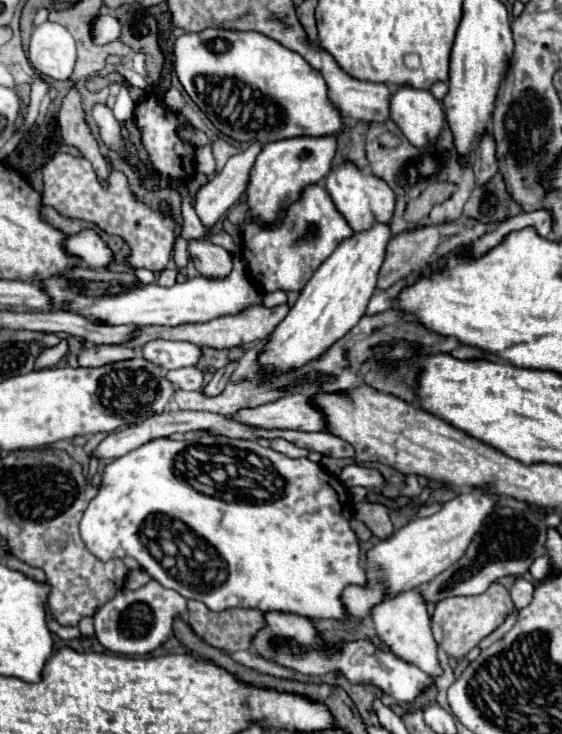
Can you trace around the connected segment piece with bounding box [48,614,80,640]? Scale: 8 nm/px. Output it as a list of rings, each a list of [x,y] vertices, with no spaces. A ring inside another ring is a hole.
[[[48,614],[48,628],[50,628],[50,632],[54,632],[56,636],[60,636],[62,640],[80,638],[80,630],[78,630],[78,628],[62,628],[50,614]]]

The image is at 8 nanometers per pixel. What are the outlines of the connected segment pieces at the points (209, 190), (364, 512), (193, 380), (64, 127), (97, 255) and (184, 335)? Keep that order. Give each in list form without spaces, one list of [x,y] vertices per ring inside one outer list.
[[[252,142],[244,152],[234,154],[224,170],[216,174],[206,186],[200,188],[196,196],[196,214],[204,226],[214,226],[222,214],[240,198],[248,186],[250,170],[260,154],[262,144]]]
[[[360,502],[356,508],[354,508],[354,516],[358,520],[362,520],[370,532],[374,536],[378,536],[380,540],[388,538],[394,530],[392,530],[392,524],[390,524],[390,518],[388,518],[388,510],[382,506],[382,504],[372,504],[372,502]]]
[[[194,366],[170,370],[170,372],[166,372],[166,378],[182,390],[200,390],[202,388],[202,372]]]
[[[72,88],[62,100],[62,106],[58,112],[58,126],[60,126],[62,142],[78,148],[82,156],[92,164],[94,172],[100,178],[100,184],[108,186],[108,174],[110,174],[108,160],[100,154],[98,142],[94,140],[94,136],[90,134],[90,128],[84,122],[84,110],[76,88]]]
[[[86,228],[86,230],[80,230],[78,234],[66,236],[64,250],[70,256],[80,258],[82,266],[94,268],[94,270],[108,268],[116,260],[114,252],[106,246],[102,236],[92,228]]]
[[[248,306],[244,310],[240,310],[240,314],[228,314],[228,316],[218,316],[212,322],[196,322],[196,324],[180,324],[174,328],[168,326],[140,326],[130,340],[122,342],[128,348],[138,348],[144,346],[150,340],[156,338],[164,338],[164,340],[182,340],[182,342],[192,342],[196,346],[210,346],[210,348],[234,348],[234,346],[242,346],[246,342],[254,342],[254,340],[262,340],[268,334],[272,334],[272,330],[284,320],[284,316],[288,314],[288,306],[276,306],[276,308],[264,308],[264,306]]]

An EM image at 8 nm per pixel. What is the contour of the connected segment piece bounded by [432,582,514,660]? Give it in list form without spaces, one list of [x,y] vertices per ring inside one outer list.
[[[494,582],[484,594],[480,596],[456,596],[456,598],[446,598],[442,602],[436,604],[434,614],[432,614],[432,632],[434,632],[434,640],[438,642],[438,646],[448,654],[454,656],[458,660],[462,660],[482,638],[486,638],[490,632],[494,632],[504,620],[506,616],[514,610],[514,604],[510,600],[508,590]]]

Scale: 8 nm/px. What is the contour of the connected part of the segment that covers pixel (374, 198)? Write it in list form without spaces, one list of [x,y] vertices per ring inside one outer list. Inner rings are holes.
[[[346,160],[340,166],[332,168],[326,176],[326,190],[332,196],[336,210],[346,218],[350,228],[354,232],[368,230],[374,222],[390,222],[394,214],[394,194],[390,186],[382,180],[376,178],[374,174],[364,174],[354,162]]]

